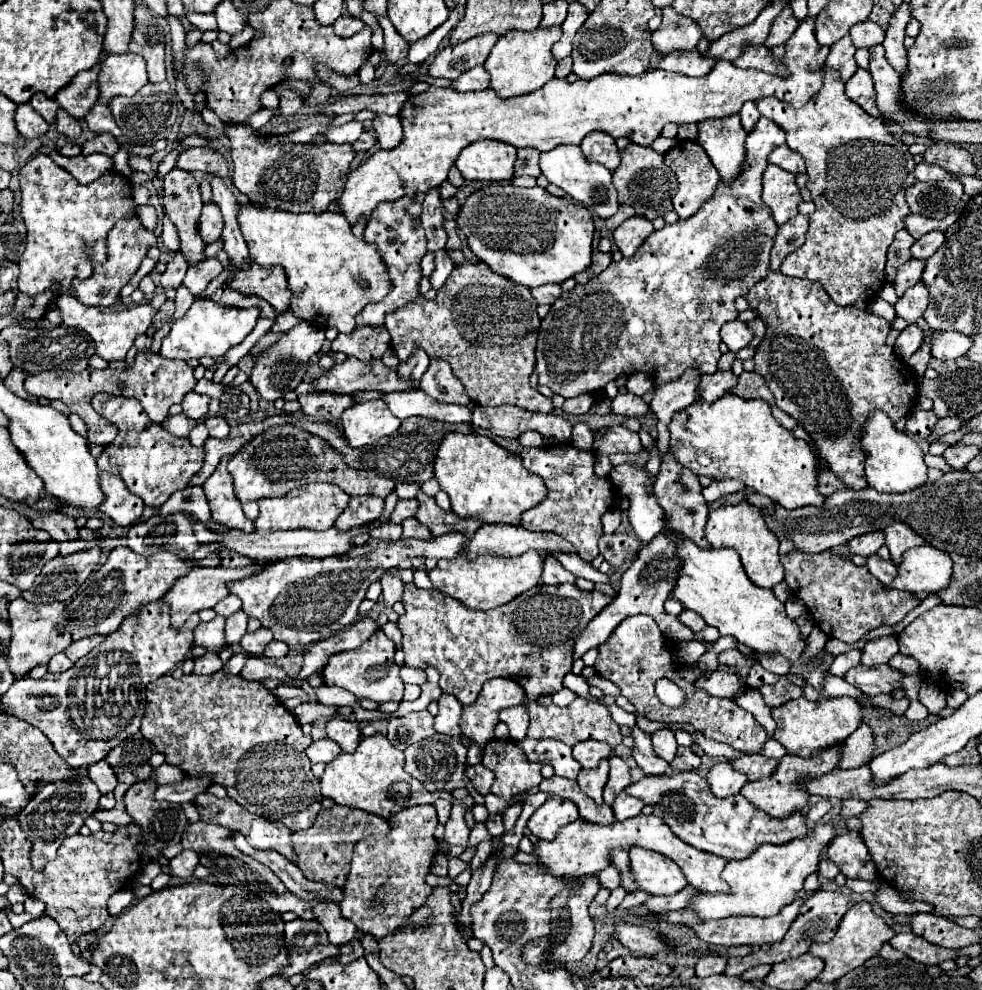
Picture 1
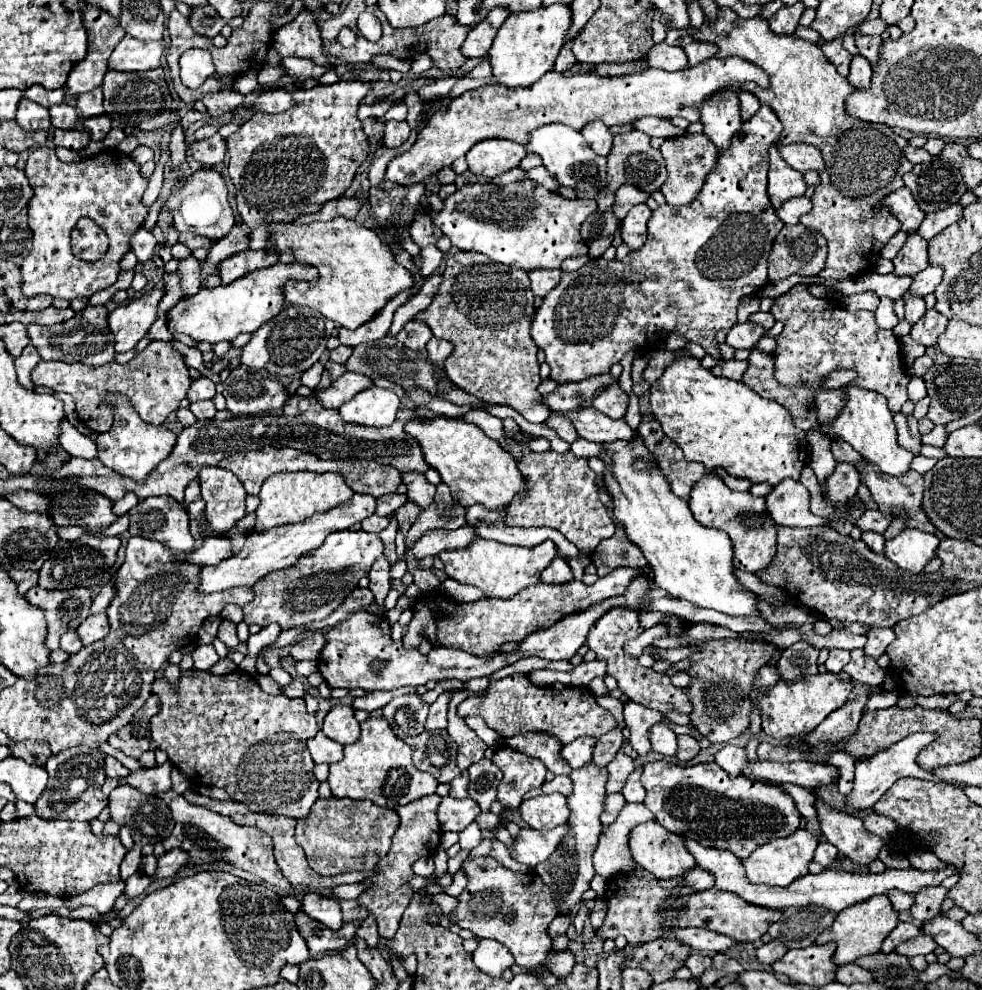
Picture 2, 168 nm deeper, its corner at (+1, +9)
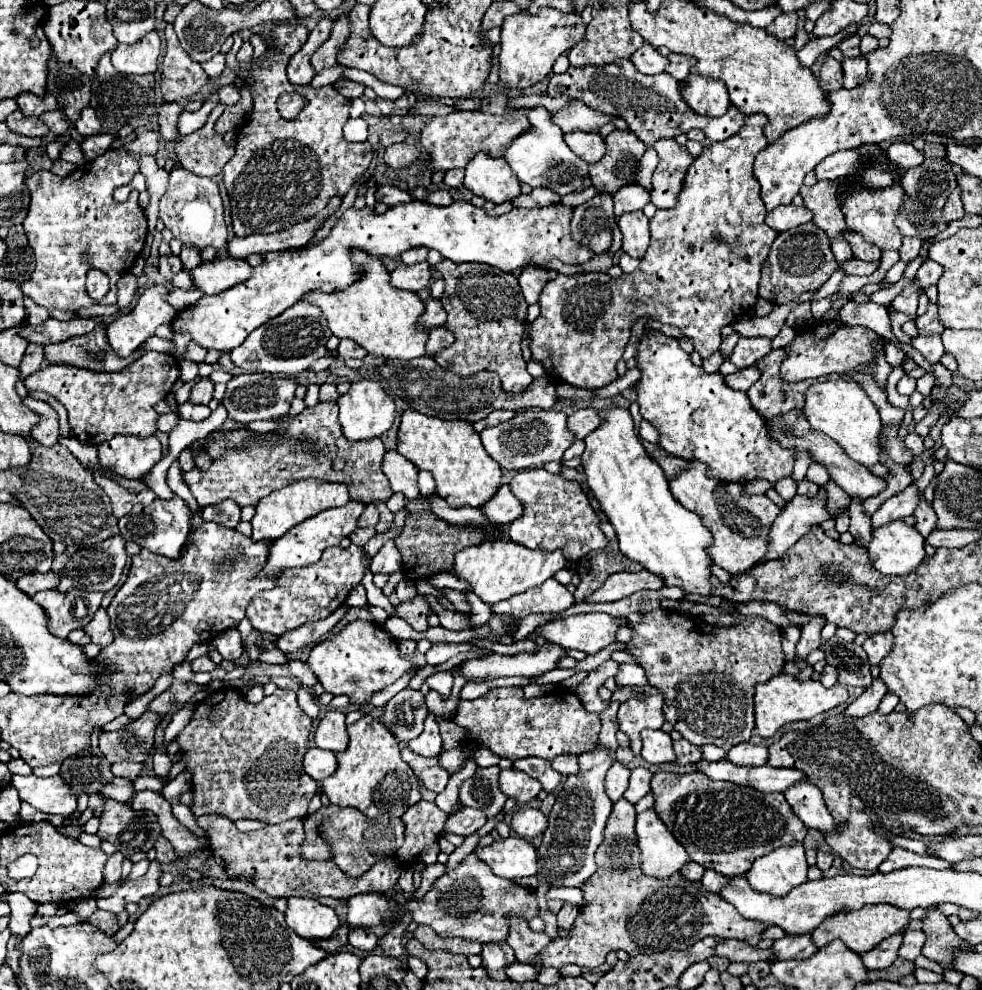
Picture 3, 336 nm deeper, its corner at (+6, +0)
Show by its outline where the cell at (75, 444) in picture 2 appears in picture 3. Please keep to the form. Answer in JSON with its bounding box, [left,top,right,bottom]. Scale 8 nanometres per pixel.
[22,396,58,446]

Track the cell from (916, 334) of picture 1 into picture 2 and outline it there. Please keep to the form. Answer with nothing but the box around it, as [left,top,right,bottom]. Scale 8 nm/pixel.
[903,297,925,325]

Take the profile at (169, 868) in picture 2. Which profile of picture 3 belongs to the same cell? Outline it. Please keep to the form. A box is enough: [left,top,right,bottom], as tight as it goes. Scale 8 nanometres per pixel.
[98,860,162,914]

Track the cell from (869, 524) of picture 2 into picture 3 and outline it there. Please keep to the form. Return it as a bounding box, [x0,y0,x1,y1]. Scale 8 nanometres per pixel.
[872,484,920,526]

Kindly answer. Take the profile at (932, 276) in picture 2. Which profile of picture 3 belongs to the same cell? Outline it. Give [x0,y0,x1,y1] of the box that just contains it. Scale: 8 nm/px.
[918,260,942,288]

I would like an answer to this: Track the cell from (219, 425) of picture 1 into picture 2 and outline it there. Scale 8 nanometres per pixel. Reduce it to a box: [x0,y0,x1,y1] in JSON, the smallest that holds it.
[189,401,217,421]

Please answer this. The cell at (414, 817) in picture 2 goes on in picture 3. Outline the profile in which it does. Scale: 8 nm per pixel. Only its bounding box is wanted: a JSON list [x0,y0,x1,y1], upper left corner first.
[396,800,448,864]

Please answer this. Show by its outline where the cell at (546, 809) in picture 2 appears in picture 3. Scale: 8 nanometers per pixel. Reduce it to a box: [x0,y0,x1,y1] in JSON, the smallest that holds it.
[512,808,546,840]

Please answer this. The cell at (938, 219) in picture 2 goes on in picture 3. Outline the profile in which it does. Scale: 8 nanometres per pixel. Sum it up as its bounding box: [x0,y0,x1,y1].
[944,186,966,222]

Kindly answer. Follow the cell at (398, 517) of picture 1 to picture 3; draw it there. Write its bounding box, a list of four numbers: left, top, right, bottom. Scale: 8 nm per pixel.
[358,504,378,528]

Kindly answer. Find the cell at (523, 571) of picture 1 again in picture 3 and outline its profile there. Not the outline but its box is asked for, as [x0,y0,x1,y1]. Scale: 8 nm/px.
[454,536,566,604]

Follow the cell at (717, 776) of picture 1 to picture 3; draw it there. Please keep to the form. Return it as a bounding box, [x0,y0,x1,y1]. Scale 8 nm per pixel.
[726,742,768,766]

